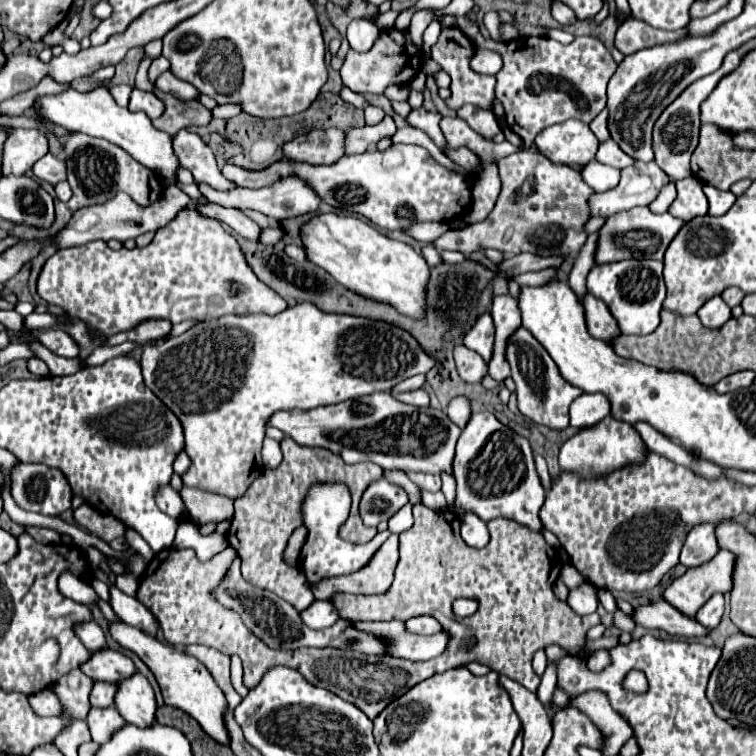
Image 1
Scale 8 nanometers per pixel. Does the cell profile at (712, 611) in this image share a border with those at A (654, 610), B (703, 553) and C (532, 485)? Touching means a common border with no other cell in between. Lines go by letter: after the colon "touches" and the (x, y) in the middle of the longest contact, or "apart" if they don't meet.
A: touches (701, 623)
B: apart
C: apart

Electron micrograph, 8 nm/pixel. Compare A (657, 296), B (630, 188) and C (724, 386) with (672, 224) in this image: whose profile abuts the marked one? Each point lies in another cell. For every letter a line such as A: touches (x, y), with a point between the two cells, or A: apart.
A: touches (630, 258)
B: touches (626, 210)
C: apart

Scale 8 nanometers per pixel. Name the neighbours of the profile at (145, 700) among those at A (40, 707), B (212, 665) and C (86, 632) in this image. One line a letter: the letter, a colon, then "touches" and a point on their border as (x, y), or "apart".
A: apart
B: apart
C: apart

